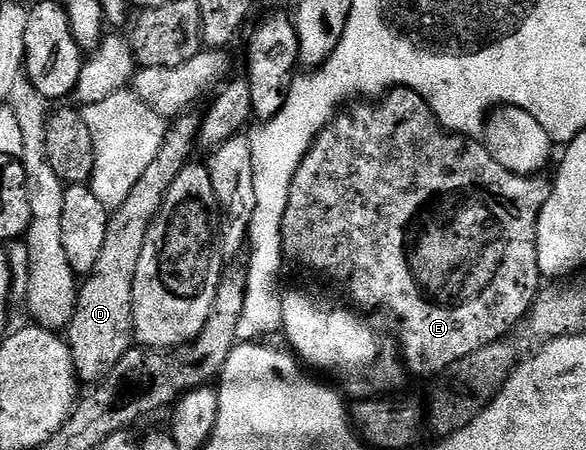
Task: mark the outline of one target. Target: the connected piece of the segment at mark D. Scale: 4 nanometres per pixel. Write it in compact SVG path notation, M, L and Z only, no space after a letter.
M196 113L177 115L168 125L168 132L158 149L158 155L138 177L130 197L109 214L106 241L102 253L89 275L83 276L76 297L76 312L66 328L66 342L81 384L95 385L116 371L118 361L134 346L134 273L138 273L138 257L146 245L146 233L164 200L164 194L174 185L174 177L182 173L189 162L188 154L198 139L201 116Z

